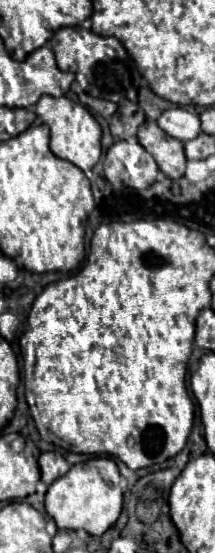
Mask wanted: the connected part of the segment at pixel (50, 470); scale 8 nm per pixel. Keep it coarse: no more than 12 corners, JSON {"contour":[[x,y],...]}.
{"contour":[[44,452],[40,464],[44,484],[64,476],[70,464],[56,452]]}

